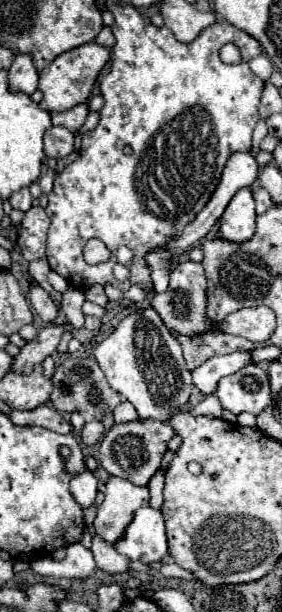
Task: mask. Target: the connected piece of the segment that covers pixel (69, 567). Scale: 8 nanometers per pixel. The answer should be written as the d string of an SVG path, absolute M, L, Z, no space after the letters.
M79 543L67 545L67 557L63 561L53 561L49 557L35 559L29 567L47 577L65 577L65 579L85 579L95 571L95 561L89 549Z

